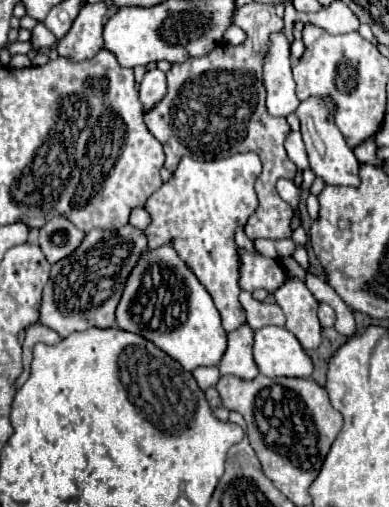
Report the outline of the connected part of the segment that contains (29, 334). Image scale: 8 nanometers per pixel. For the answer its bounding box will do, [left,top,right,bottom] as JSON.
[16,323,62,387]

